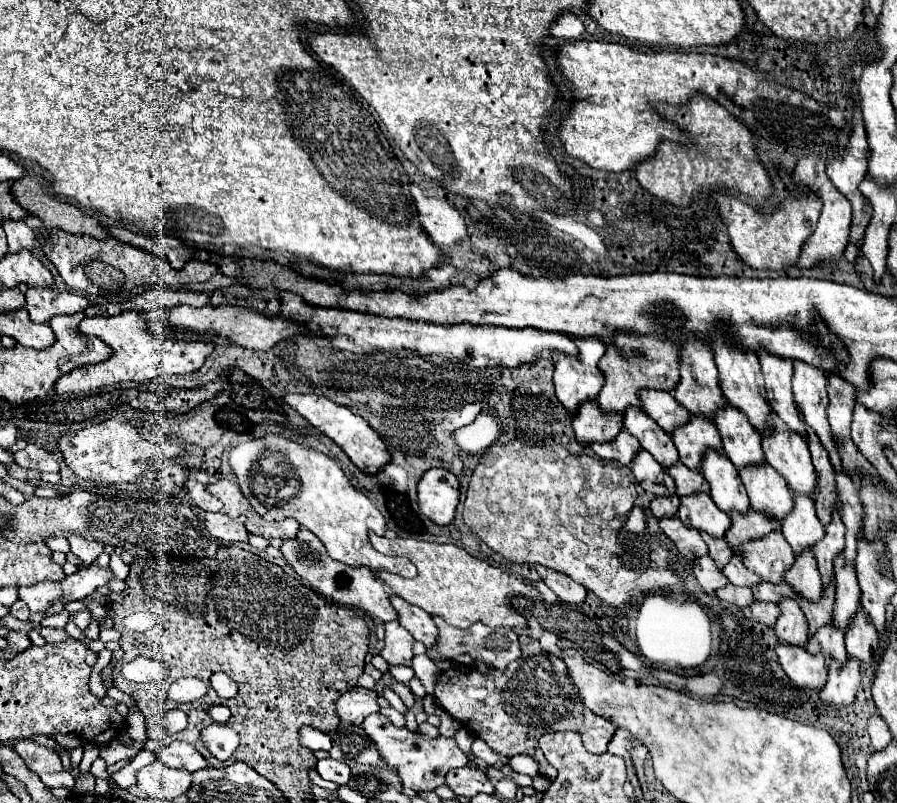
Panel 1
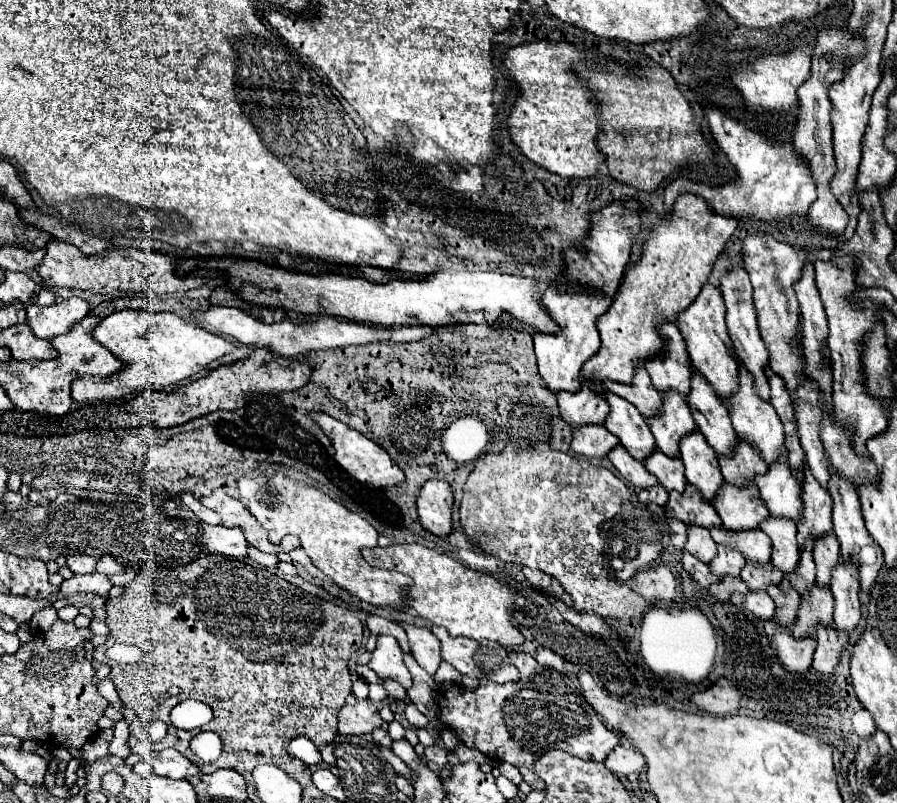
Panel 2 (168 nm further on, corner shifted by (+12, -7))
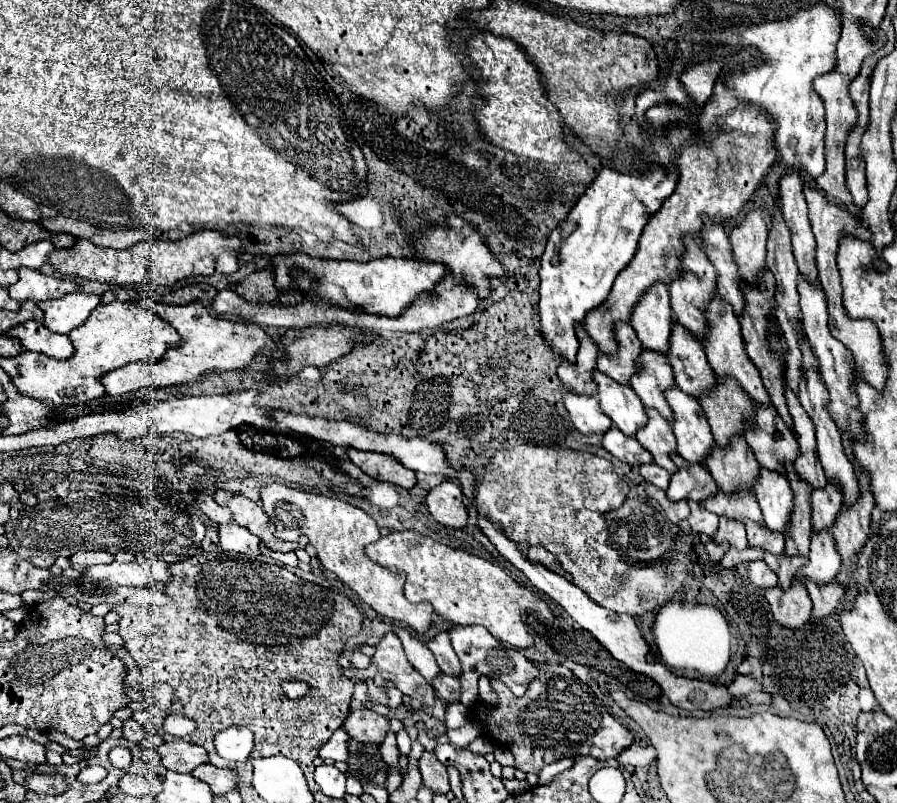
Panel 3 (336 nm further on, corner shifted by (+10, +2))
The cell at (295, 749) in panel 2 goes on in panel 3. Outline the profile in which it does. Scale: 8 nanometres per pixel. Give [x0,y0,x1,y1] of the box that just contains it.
[319,729,347,761]

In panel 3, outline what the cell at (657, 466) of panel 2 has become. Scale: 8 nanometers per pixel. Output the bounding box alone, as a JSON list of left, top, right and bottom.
[635,409,677,475]

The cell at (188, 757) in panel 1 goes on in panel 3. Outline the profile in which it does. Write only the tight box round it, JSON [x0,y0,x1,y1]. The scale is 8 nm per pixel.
[159,739,207,773]

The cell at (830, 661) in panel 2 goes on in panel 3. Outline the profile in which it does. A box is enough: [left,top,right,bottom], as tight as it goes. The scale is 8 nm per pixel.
[805,581,845,619]

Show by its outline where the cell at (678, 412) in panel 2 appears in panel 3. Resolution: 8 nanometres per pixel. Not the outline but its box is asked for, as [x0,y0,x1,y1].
[631,351,675,423]

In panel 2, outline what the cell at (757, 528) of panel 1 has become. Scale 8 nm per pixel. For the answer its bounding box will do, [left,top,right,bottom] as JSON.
[713,482,769,530]

